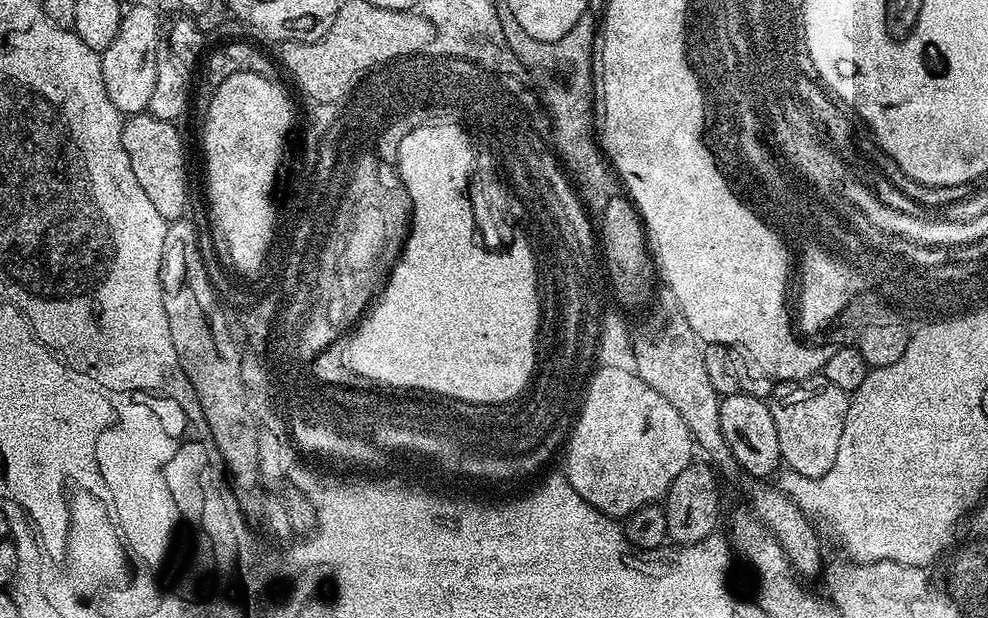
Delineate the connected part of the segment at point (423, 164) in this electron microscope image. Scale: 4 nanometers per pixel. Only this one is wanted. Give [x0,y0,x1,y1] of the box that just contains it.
[347,123,541,404]

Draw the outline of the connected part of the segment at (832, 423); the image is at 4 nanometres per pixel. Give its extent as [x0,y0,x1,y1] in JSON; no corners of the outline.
[766,374,849,478]

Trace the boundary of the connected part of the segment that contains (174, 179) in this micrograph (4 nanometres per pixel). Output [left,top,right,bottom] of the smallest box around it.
[122,114,188,221]

